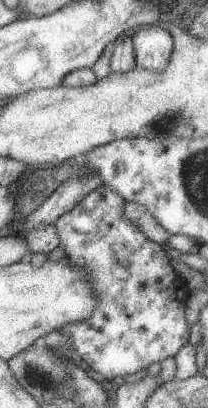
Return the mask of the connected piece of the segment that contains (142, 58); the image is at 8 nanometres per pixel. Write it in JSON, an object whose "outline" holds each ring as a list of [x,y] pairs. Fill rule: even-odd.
{"outline":[[[146,25],[132,36],[134,60],[139,69],[163,72],[174,50],[173,36],[155,25]]]}

